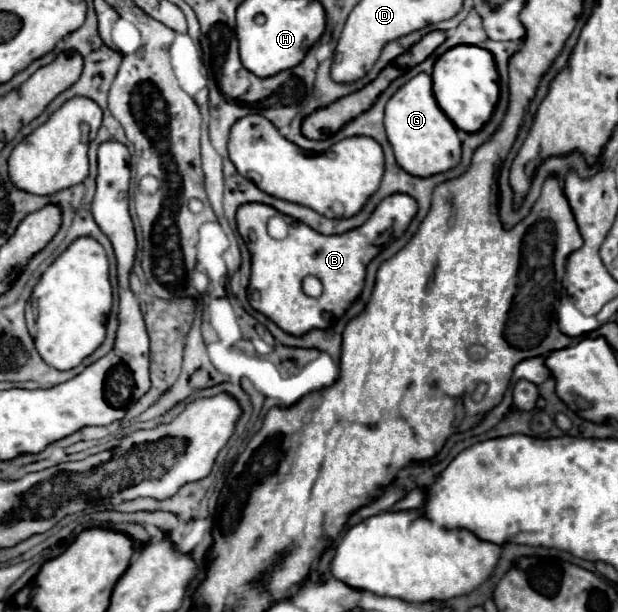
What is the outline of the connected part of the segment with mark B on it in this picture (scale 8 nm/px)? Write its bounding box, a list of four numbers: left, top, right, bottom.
[237,193,417,335]

